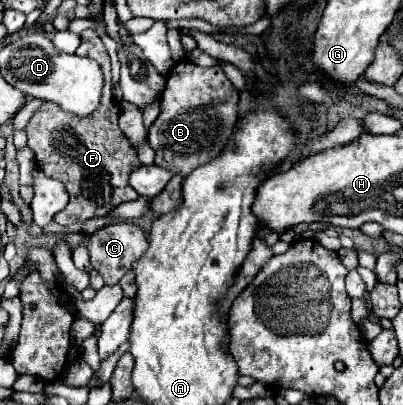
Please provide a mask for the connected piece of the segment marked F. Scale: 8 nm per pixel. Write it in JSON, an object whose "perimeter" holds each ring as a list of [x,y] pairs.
{"perimeter":[[[94,29],[82,31],[80,39],[82,43],[76,49],[76,55],[84,55],[98,61],[106,79],[100,109],[92,113],[92,117],[76,117],[72,113],[64,113],[62,109],[58,109],[58,105],[42,103],[26,125],[28,147],[34,151],[40,171],[46,177],[62,181],[68,189],[70,203],[54,217],[54,221],[60,225],[72,225],[76,221],[82,223],[94,217],[106,217],[120,203],[138,199],[138,193],[132,191],[128,185],[128,173],[140,167],[140,161],[136,157],[136,149],[126,141],[126,137],[118,129],[120,105],[110,91],[110,57]]]}

